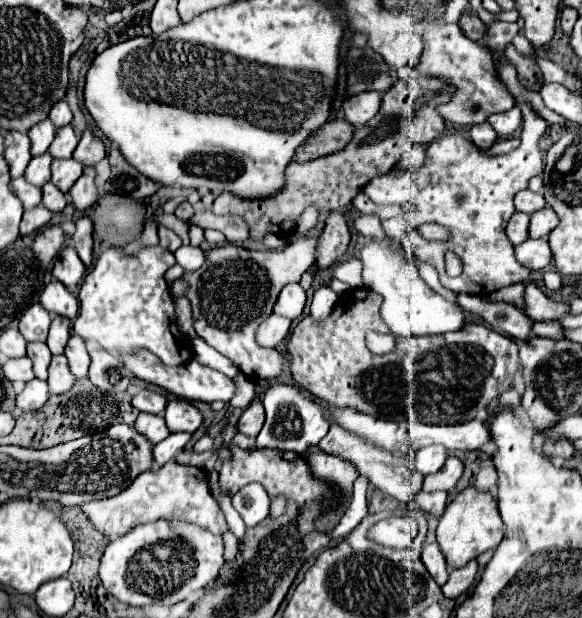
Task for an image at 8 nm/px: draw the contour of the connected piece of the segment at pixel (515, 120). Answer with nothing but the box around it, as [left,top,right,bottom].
[488,106,522,138]

